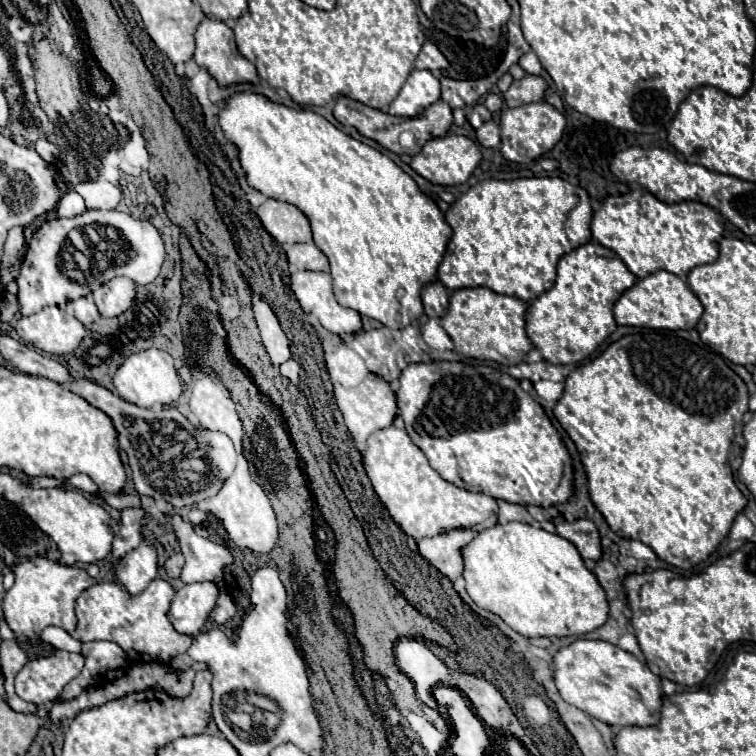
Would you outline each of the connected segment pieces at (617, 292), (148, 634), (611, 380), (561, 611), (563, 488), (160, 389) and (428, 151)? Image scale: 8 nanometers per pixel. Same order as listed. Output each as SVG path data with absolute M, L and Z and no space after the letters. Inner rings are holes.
M585 243L563 255L557 263L555 285L541 293L527 311L527 335L541 351L545 361L579 363L593 355L597 347L617 329L613 319L613 303L637 283L637 277L625 267L621 257L599 245Z
M163 579L149 583L141 595L129 595L129 591L117 583L97 583L77 599L75 613L79 623L71 635L79 641L113 641L133 663L167 663L173 655L185 653L193 643L189 635L177 633L167 619L173 593L173 587Z
M647 329L647 337L641 335L641 333L625 335L619 341L611 343L597 359L589 361L587 365L577 367L567 377L567 381L565 381L565 393L557 401L553 413L555 413L557 421L561 423L561 427L569 433L569 437L577 445L577 451L581 455L581 463L583 463L583 467L587 471L591 499L593 499L595 507L603 513L603 517L607 519L611 531L615 531L615 533L621 531L621 535L627 537L627 539L639 539L639 541L643 541L645 545L649 545L657 553L659 559L663 559L665 563L669 563L673 567L691 569L691 567L699 565L701 561L705 561L719 547L719 543L729 535L729 529L731 529L735 517L747 505L747 499L737 489L737 485L733 481L731 467L727 465L731 441L735 437L735 427L739 423L743 423L743 419L745 419L745 415L749 411L747 401L749 401L747 385L725 363L725 359L719 353L715 353L709 347L701 347L701 345L695 345L691 341L685 341L685 339L677 337L673 331L651 331L651 329Z
M511 521L485 529L463 549L463 559L463 577L467 581L467 593L471 595L471 599L479 607L499 615L511 629L519 631L525 637L585 635L601 627L601 623L605 623L605 619L609 617L609 603L605 599L605 591L599 585L597 577L585 567L577 547L561 535L547 533L541 527Z
M417 363L399 377L397 405L413 443L449 483L517 505L553 507L573 495L573 459L545 415L511 375L465 363Z
M147 349L125 359L125 363L113 375L113 385L111 393L119 395L121 399L137 407L153 407L157 403L171 405L181 395L181 377L173 367L173 357L159 349Z
M459 135L429 139L425 147L413 155L411 169L435 185L461 185L479 165L481 153L477 145Z

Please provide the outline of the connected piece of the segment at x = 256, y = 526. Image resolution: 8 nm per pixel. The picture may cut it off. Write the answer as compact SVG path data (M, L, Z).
M239 453L239 459L237 459L237 469L223 483L221 491L211 499L201 501L197 507L201 511L205 511L205 513L215 515L221 521L221 525L223 525L223 529L227 533L229 545L249 549L253 553L269 553L277 543L275 513L273 513L271 503L269 503L267 495L263 493L263 489L251 479L249 463L242 453Z

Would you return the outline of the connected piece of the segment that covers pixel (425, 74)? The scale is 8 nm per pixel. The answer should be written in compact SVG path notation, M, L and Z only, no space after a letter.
M411 71L399 95L389 107L389 115L417 117L441 97L441 85L429 71Z

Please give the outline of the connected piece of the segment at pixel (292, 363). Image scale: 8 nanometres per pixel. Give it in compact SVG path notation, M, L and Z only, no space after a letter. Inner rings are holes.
M293 357L290 358L287 363L281 365L281 373L283 373L293 385L299 385L299 373L301 373L301 367L299 367L299 363L297 363Z

